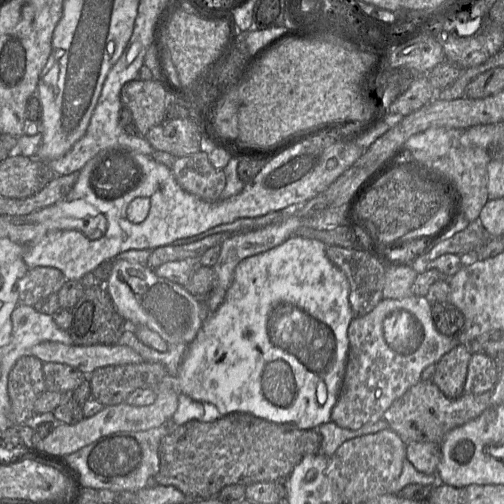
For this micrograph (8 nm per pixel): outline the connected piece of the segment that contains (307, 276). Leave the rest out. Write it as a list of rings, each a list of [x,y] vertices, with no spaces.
[[[292,236],[281,245],[241,261],[235,271],[232,285],[220,307],[212,313],[188,346],[175,378],[176,393],[184,393],[202,403],[214,404],[220,414],[250,412],[275,423],[292,423],[301,429],[317,429],[331,421],[331,411],[336,404],[348,358],[348,326],[353,319],[349,303],[349,282],[346,275],[326,255],[326,245],[316,239]]]

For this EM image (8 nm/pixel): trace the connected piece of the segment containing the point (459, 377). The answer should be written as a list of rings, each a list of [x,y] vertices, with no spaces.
[[[459,344],[444,354],[434,365],[432,382],[446,397],[454,399],[464,393],[471,355],[466,345]]]

